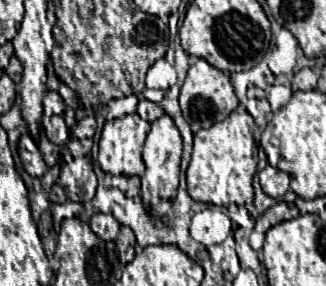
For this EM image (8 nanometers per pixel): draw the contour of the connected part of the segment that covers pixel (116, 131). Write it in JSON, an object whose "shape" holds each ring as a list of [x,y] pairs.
{"shape":[[[137,113],[121,119],[107,121],[99,139],[99,165],[111,175],[143,175],[145,165],[141,159],[143,143],[151,123],[143,121]]]}

